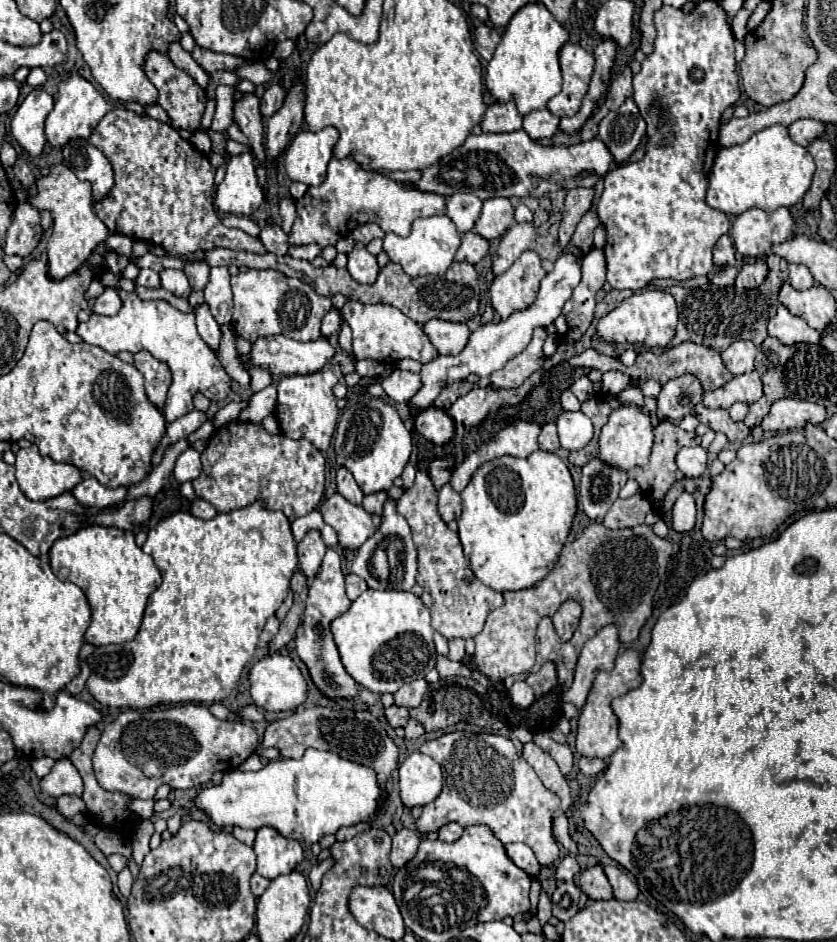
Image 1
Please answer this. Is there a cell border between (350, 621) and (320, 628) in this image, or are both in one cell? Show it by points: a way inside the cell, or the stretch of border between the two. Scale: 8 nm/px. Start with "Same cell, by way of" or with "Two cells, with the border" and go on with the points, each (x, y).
Two cells, with the border (351, 602), (351, 607), (348, 611), (344, 615), (336, 617), (330, 627), (346, 671), (361, 688)

